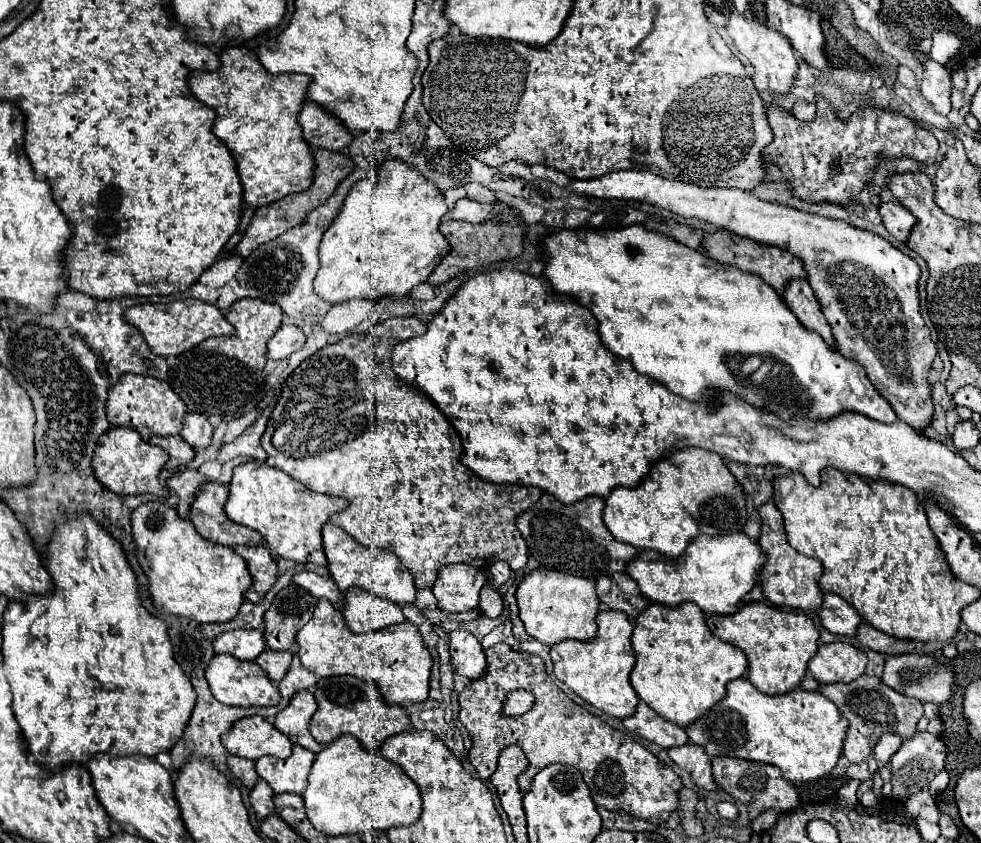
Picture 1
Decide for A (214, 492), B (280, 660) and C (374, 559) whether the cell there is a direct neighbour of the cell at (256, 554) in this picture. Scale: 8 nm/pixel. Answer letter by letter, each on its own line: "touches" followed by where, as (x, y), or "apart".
A: touches (249, 546)
B: apart
C: apart

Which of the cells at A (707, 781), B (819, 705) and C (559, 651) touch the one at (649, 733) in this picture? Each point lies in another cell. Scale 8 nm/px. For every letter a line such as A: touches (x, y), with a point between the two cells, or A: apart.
A: touches (678, 746)
B: touches (687, 735)
C: touches (634, 713)

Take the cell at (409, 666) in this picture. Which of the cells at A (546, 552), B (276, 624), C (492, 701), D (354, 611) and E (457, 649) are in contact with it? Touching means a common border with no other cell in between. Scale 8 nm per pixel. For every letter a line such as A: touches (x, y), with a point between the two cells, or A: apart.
A: apart
B: touches (304, 625)
C: apart
D: touches (367, 632)
E: apart

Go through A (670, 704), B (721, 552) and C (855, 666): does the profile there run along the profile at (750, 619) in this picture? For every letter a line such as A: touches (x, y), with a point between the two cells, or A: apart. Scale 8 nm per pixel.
A: touches (728, 642)
B: touches (725, 614)
C: touches (812, 657)

